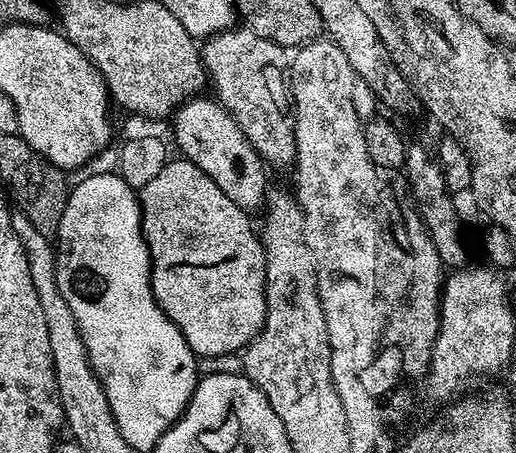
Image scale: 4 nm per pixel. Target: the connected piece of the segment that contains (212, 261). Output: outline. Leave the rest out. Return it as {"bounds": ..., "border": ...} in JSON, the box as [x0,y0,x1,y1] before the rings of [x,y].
{"bounds":[138,157,266,357],"border":[[[176,157],[176,160],[173,158],[168,161],[149,184],[139,188],[138,198],[140,201],[140,228],[152,262],[152,292],[160,308],[168,314],[170,321],[174,321],[174,325],[178,325],[182,337],[186,337],[190,349],[197,357],[218,357],[243,352],[251,339],[262,329],[266,313],[264,245],[260,241],[257,228],[255,226],[252,228],[252,223],[248,220],[251,219],[249,212],[238,209],[238,205],[234,205],[234,201],[230,201],[230,197],[226,197],[226,193],[222,193],[222,189],[218,189],[218,185],[214,181],[210,181],[210,177],[206,177],[206,173],[202,173],[202,169],[198,169],[198,165],[194,165],[189,159],[183,157]]]}

